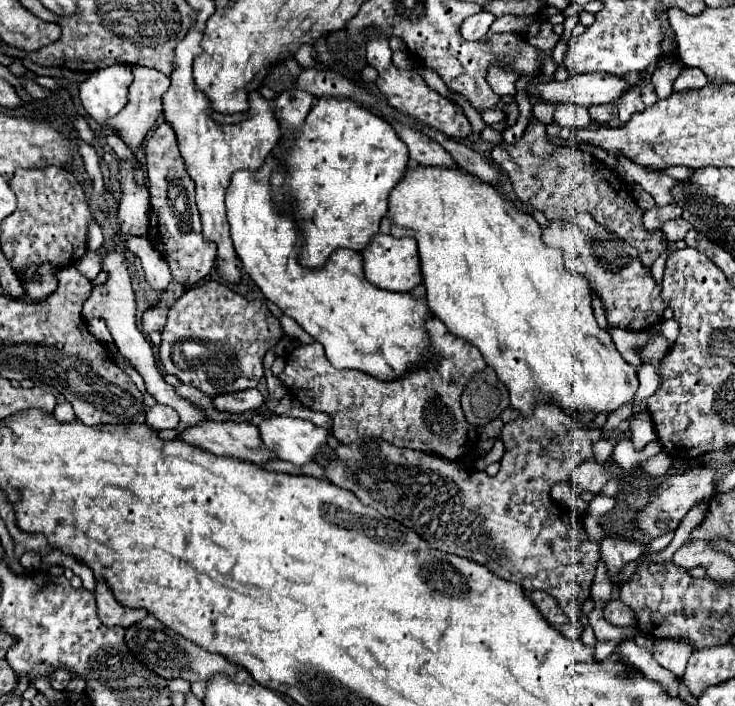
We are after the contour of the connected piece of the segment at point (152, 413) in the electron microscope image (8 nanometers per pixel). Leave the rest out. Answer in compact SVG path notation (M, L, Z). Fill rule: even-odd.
M153 405L147 411L147 425L155 431L159 429L175 429L179 425L179 415L169 405Z

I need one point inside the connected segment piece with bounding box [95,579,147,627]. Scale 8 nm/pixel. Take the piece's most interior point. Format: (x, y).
(111, 612)

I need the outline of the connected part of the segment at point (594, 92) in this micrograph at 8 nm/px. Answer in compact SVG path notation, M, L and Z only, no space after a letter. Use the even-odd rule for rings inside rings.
M585 73L573 75L567 81L545 81L537 85L527 85L531 95L541 97L549 103L577 103L583 107L617 103L629 89L623 77L609 73Z

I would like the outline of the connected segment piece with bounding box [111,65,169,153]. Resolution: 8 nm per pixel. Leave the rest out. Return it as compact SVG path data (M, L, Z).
M141 65L133 67L133 75L135 75L135 79L129 85L129 101L123 107L123 111L119 111L119 117L111 119L111 125L123 137L123 141L129 145L129 149L135 153L141 147L141 143L143 143L145 135L149 133L149 129L157 123L157 119L163 113L161 97L169 87L169 77L163 75L161 71L155 71L151 67L141 67Z

